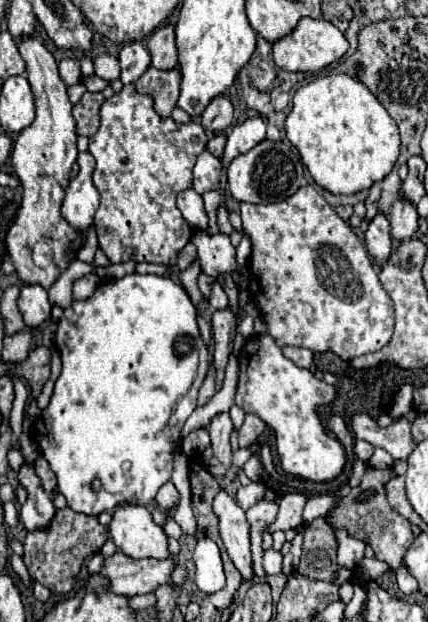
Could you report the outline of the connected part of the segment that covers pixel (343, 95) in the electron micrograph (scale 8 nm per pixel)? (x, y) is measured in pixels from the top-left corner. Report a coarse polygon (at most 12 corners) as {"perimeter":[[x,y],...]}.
{"perimeter":[[349,75],[293,97],[287,139],[319,187],[385,179],[399,129]]}

